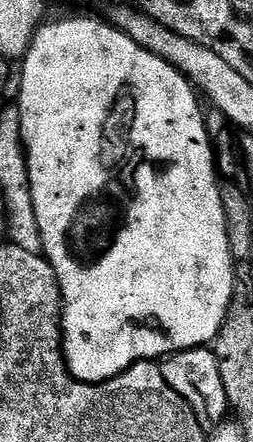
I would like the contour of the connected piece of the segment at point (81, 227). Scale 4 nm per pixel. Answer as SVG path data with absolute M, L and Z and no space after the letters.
M75 18L44 21L31 41L31 47L23 55L21 65L23 79L19 82L17 99L21 112L21 136L23 148L27 151L33 212L37 212L37 228L41 228L42 255L53 268L63 297L63 354L67 357L69 372L79 382L108 382L138 362L154 362L168 354L214 343L231 297L237 292L237 263L229 248L229 232L225 232L225 208L221 204L219 176L215 169L215 148L207 135L204 107L199 107L198 97L159 98L163 94L163 82L182 83L183 73L161 56L129 40L129 36L110 21L102 22L99 18L92 20L91 30L79 26Z

